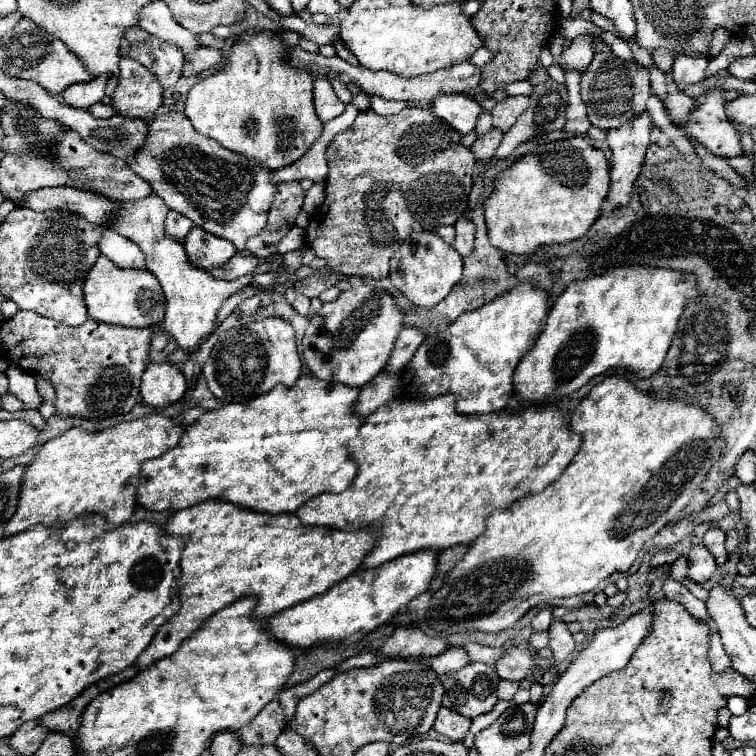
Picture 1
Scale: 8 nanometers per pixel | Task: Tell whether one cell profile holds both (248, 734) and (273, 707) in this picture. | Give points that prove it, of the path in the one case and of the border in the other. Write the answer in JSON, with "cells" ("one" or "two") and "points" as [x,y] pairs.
{"cells":"one","points":[[259,721]]}

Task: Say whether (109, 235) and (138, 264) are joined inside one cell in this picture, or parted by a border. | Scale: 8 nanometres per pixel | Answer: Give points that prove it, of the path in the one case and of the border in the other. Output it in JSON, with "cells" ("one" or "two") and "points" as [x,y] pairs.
{"cells":"one","points":[[138,258]]}

